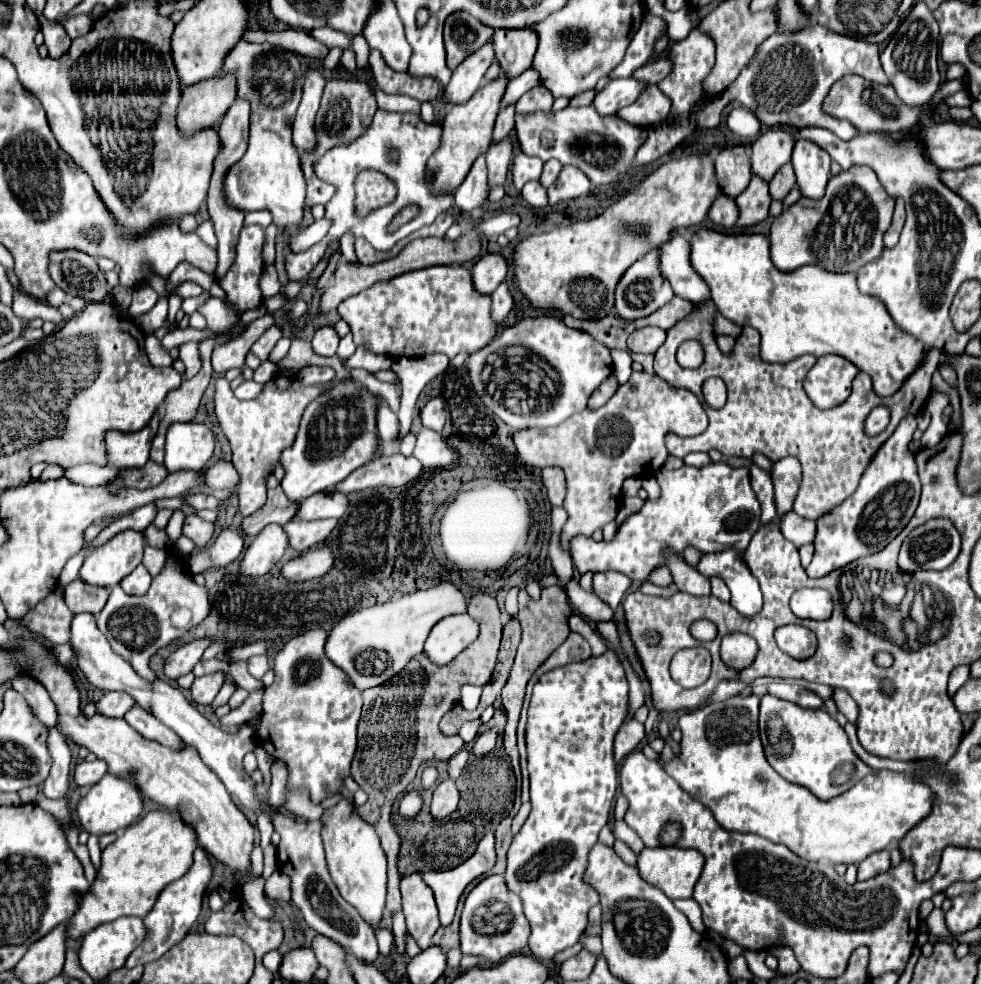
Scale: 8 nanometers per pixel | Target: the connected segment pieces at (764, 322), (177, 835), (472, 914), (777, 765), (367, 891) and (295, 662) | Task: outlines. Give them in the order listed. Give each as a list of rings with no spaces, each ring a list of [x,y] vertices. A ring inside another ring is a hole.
[[[701,228],[691,238],[691,264],[709,284],[711,298],[725,318],[759,330],[765,362],[791,362],[803,354],[817,358],[841,354],[873,378],[879,396],[889,396],[923,360],[925,344],[901,332],[879,300],[861,294],[853,272],[837,274],[821,266],[781,272],[769,258],[769,240],[763,234],[723,234]]]
[[[153,810],[147,816],[143,816],[139,822],[127,826],[125,832],[119,834],[119,838],[103,850],[103,854],[101,854],[101,870],[99,870],[91,890],[81,898],[79,910],[69,920],[69,926],[67,926],[69,938],[73,938],[73,940],[81,938],[89,930],[93,930],[93,928],[97,928],[97,926],[101,926],[105,922],[117,920],[119,916],[139,916],[139,918],[147,916],[149,910],[153,908],[155,900],[157,900],[157,894],[161,894],[161,890],[167,884],[171,884],[177,878],[185,876],[185,872],[193,864],[193,852],[195,852],[195,848],[199,844],[197,844],[195,828],[189,822],[181,820],[181,818],[183,816],[181,816],[179,810]]]
[[[503,876],[483,878],[467,896],[461,914],[461,952],[491,960],[493,964],[511,954],[519,954],[527,946],[529,922],[523,914],[521,898],[511,892]]]
[[[763,696],[759,710],[759,732],[765,758],[771,768],[787,782],[807,788],[819,800],[841,796],[871,774],[871,768],[851,750],[845,730],[825,710],[805,710],[793,702]]]
[[[345,800],[325,810],[323,822],[325,828],[321,836],[325,844],[327,864],[341,896],[359,912],[359,916],[369,926],[379,926],[385,914],[387,900],[387,860],[373,826],[365,824],[359,816],[355,816],[353,806],[347,804]]]
[[[321,628],[303,632],[285,642],[273,660],[275,682],[265,688],[261,724],[257,732],[257,744],[267,750],[275,760],[283,760],[289,772],[287,790],[307,790],[313,804],[321,804],[325,798],[341,794],[343,780],[351,776],[351,762],[357,748],[357,722],[361,716],[363,698],[361,692],[353,686],[351,678],[337,668],[323,652],[327,634]]]

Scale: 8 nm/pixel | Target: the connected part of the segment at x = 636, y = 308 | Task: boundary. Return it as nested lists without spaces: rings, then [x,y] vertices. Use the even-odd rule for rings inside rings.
[[[657,250],[647,252],[621,276],[615,288],[615,310],[625,320],[653,314],[673,298],[667,280],[657,272]]]

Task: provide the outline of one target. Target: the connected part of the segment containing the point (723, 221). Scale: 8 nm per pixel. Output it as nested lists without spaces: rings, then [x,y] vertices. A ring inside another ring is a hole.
[[[719,194],[717,200],[713,202],[711,210],[709,210],[709,218],[715,224],[721,224],[725,228],[731,228],[737,220],[739,220],[739,206],[735,202],[735,198]]]

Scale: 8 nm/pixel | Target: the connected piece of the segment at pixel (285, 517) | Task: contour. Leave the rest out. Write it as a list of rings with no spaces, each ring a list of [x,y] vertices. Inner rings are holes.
[[[275,486],[275,488],[269,488],[267,490],[267,502],[261,510],[257,510],[253,516],[249,518],[243,518],[241,522],[241,530],[249,536],[255,536],[261,532],[261,528],[265,524],[287,524],[293,520],[293,516],[297,514],[299,510],[299,504],[295,504],[293,500],[287,498],[287,494],[283,492],[281,486]]]

